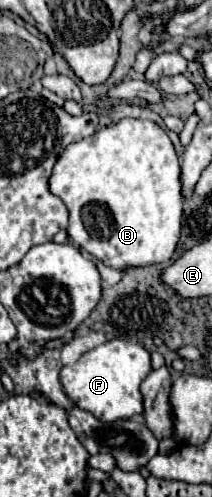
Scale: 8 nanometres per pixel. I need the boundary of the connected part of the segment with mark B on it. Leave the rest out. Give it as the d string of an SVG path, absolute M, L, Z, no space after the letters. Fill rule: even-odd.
M121 119L119 123L115 125L109 125L105 129L99 129L95 135L83 139L83 141L77 141L77 143L71 143L63 155L57 159L55 163L55 169L53 169L53 175L49 179L49 189L59 195L65 205L69 205L69 213L71 213L71 219L69 219L69 241L73 239L75 245L79 245L81 249L87 249L91 255L95 255L97 259L101 259L105 265L109 267L115 267L115 269L123 269L123 267L135 267L135 265L151 265L151 263L159 263L159 261L169 261L173 251L175 251L175 245L181 237L181 219L183 219L183 193L181 193L181 163L179 163L179 155L167 135L165 129L161 129L155 121L143 121L143 119ZM99 205L105 205L107 211L99 211Z

